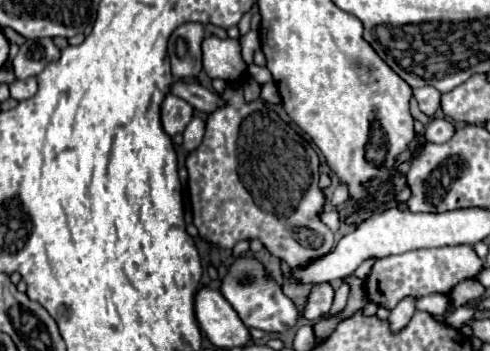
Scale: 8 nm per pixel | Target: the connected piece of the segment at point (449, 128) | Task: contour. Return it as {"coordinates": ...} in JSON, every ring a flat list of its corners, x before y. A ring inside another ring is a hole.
{"coordinates":[[431,119,425,127,425,139,429,143,445,143,453,137,453,133,455,133,455,127,447,119]]}

